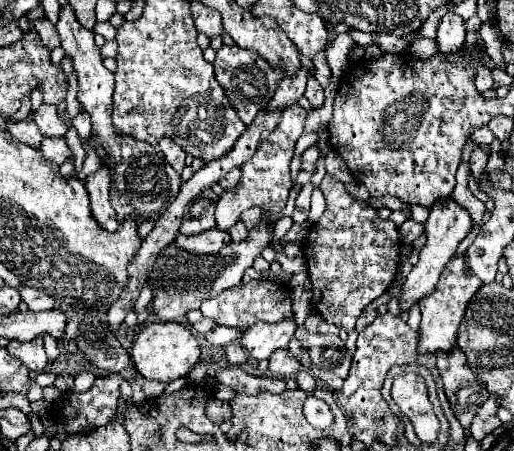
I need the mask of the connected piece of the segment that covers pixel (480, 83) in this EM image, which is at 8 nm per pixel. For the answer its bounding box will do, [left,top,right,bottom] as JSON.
[475,64,493,92]

